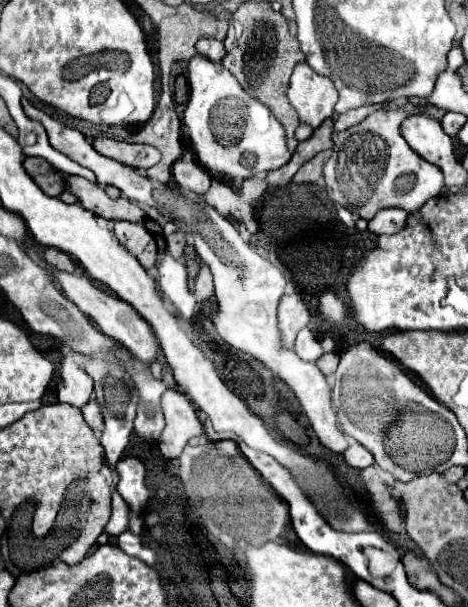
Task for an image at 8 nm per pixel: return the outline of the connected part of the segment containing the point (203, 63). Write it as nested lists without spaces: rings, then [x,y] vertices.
[[[197,54],[188,62],[188,73],[190,92],[183,122],[187,126],[199,162],[213,176],[225,174],[229,178],[251,178],[257,172],[277,170],[291,160],[293,152],[289,152],[287,148],[287,136],[281,122],[273,116],[269,108],[265,108],[265,104],[259,104],[253,96],[249,96],[227,68],[217,62],[209,62],[205,56]]]

